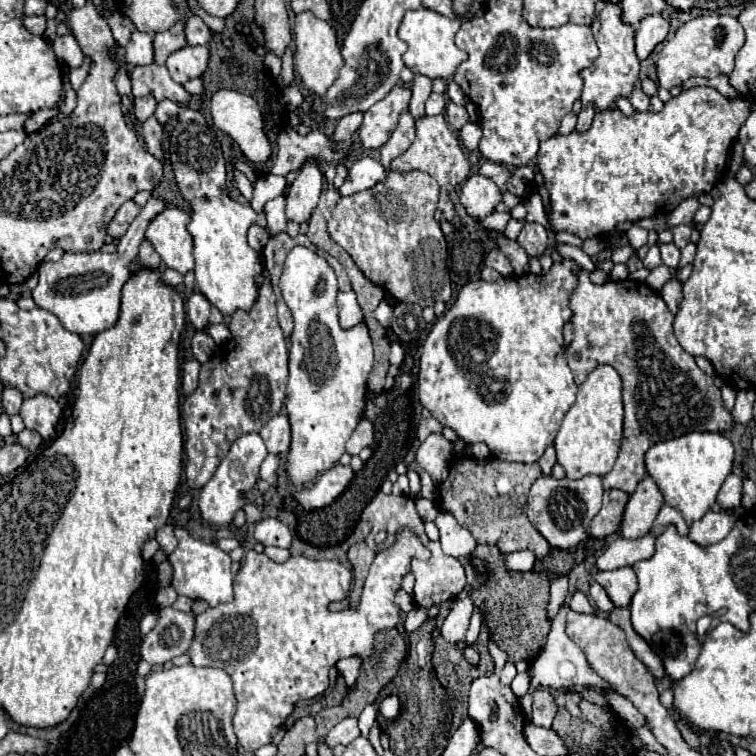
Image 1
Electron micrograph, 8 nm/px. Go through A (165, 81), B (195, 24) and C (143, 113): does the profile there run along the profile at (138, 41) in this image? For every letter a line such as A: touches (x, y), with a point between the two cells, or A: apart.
A: touches (141, 65)
B: apart
C: apart

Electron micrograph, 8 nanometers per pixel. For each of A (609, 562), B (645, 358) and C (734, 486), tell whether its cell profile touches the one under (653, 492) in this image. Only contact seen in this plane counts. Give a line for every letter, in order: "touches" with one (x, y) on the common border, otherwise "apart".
A: touches (635, 537)
B: touches (638, 484)
C: apart

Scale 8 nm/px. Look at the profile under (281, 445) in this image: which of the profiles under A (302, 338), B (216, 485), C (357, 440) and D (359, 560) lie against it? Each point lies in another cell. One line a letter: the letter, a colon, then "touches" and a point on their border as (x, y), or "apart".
A: touches (289, 428)
B: touches (264, 442)
C: apart
D: apart

